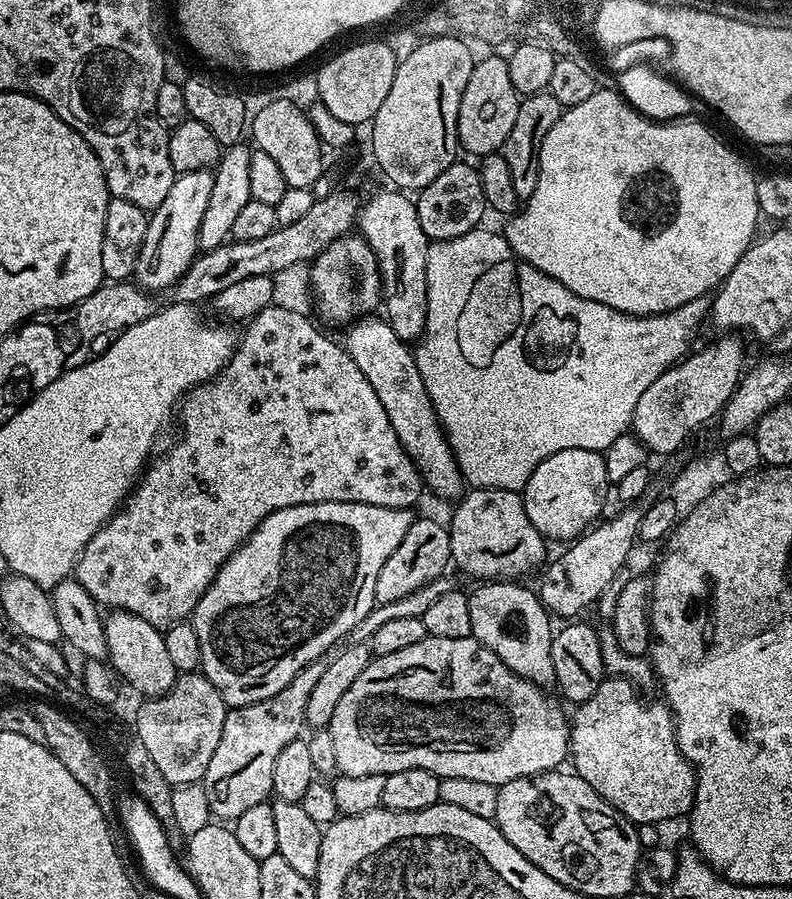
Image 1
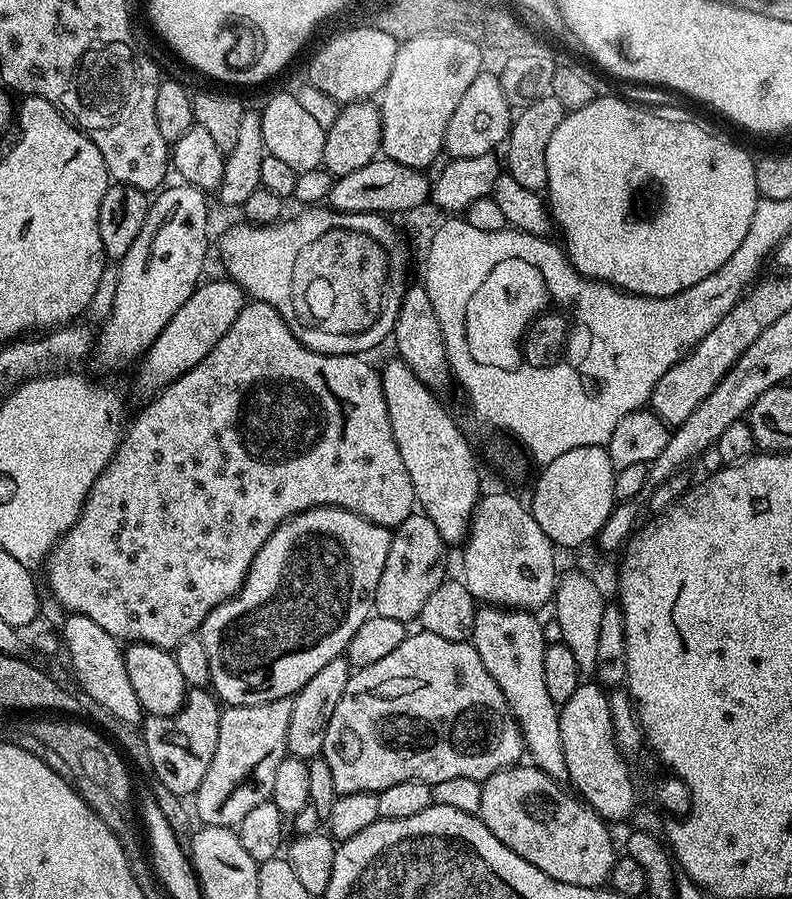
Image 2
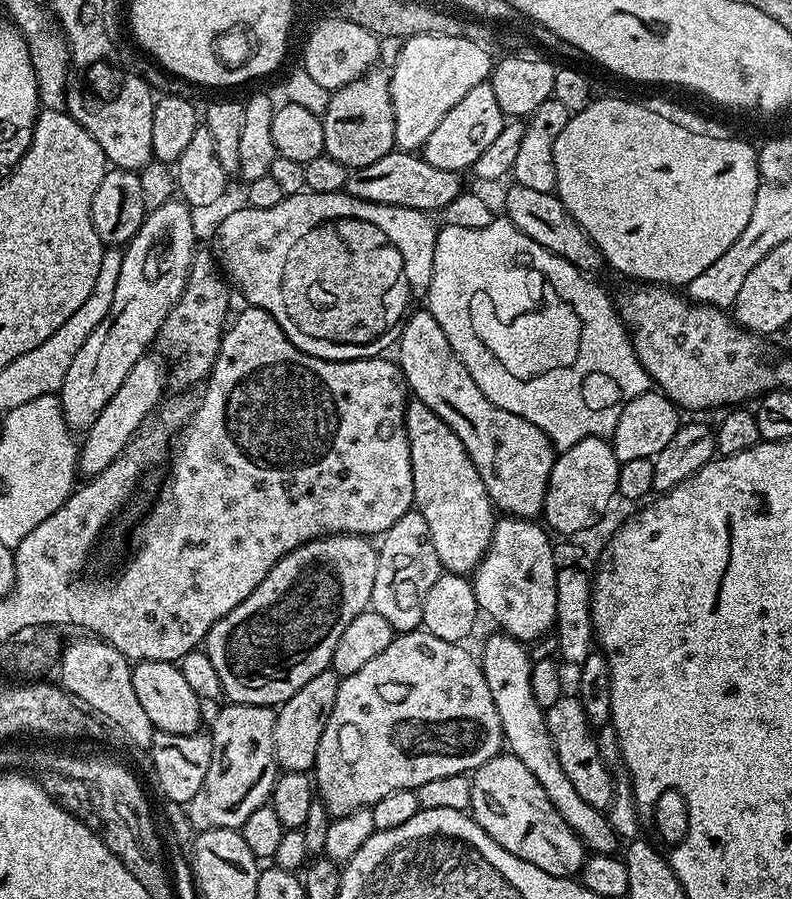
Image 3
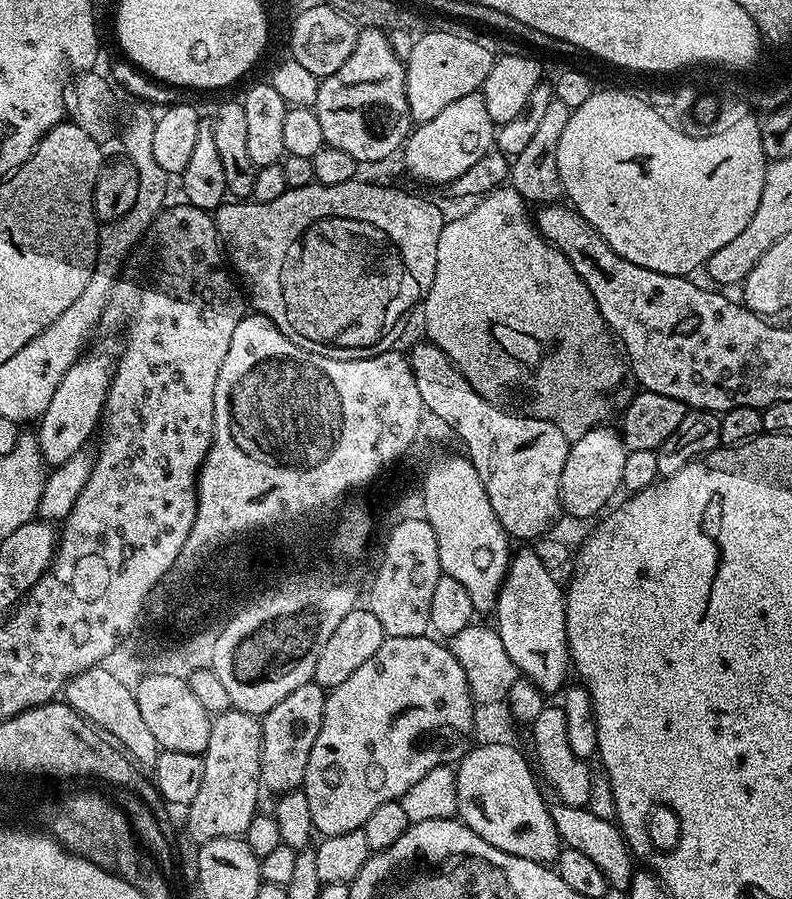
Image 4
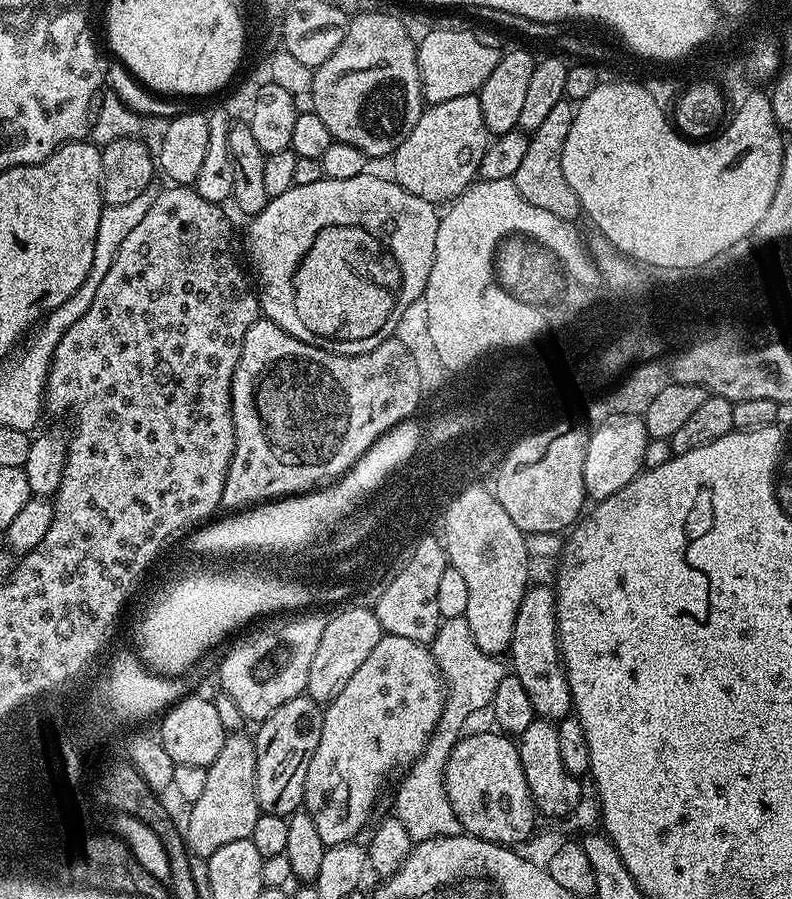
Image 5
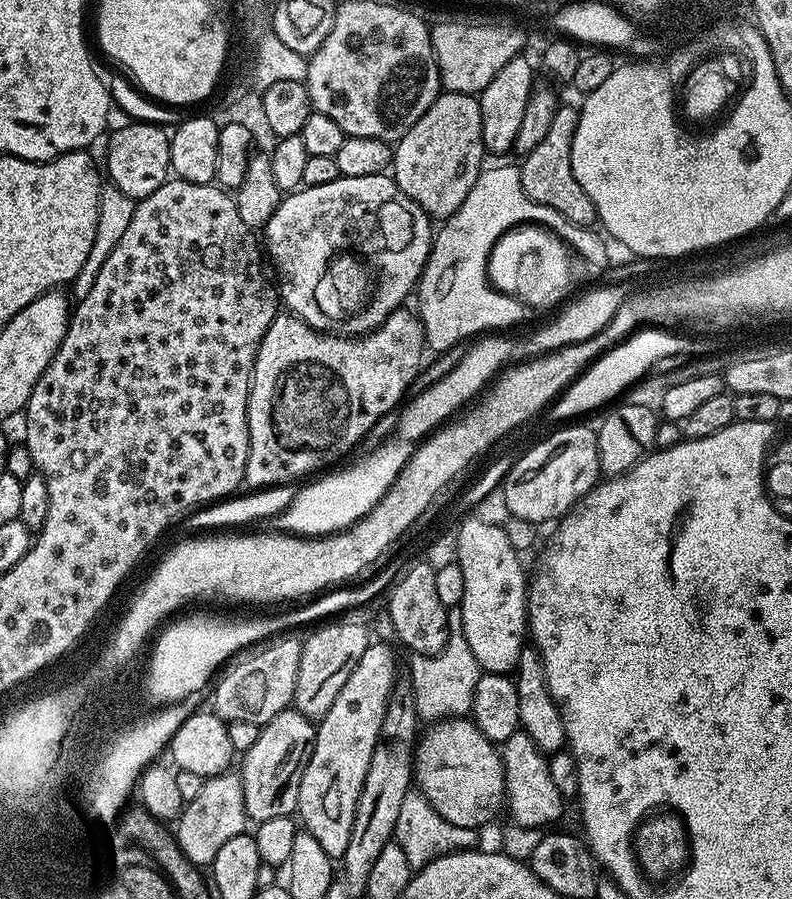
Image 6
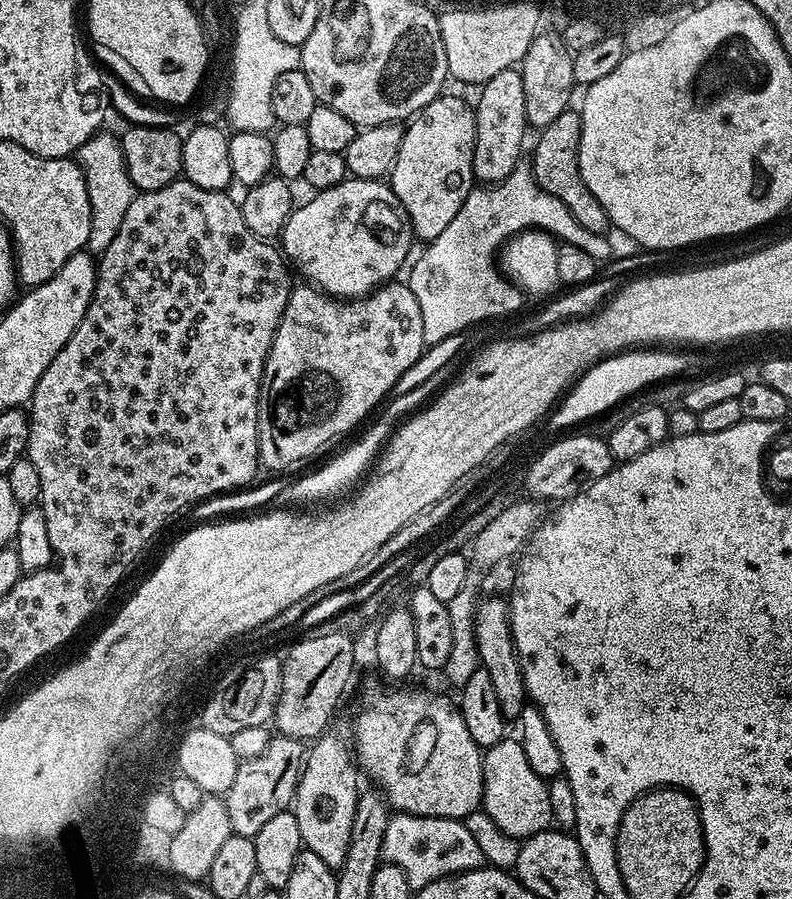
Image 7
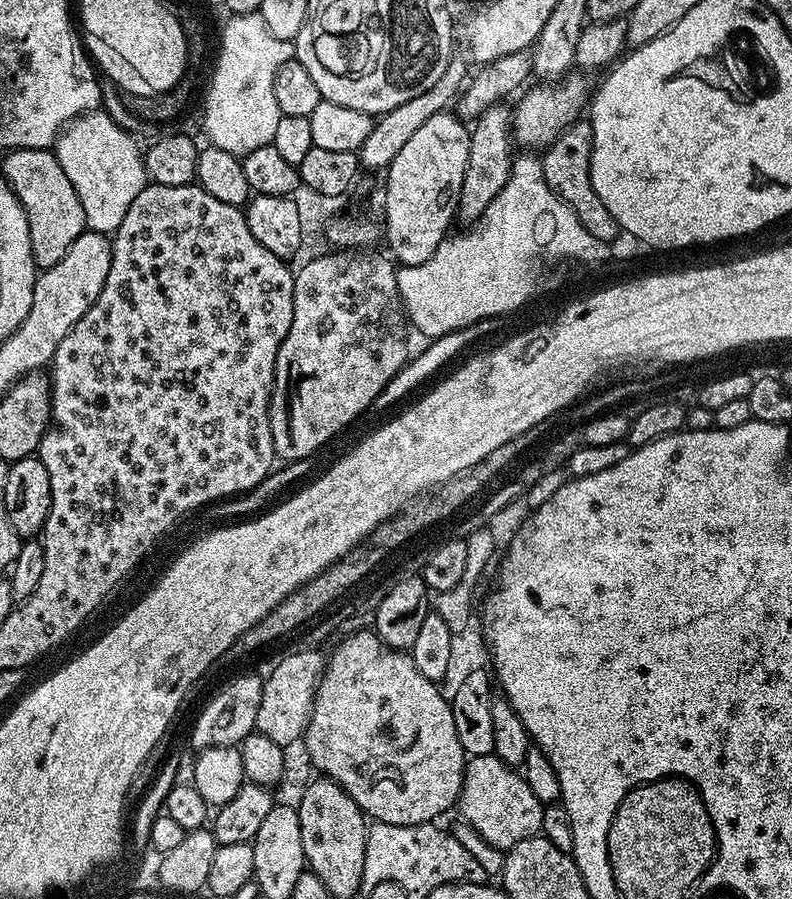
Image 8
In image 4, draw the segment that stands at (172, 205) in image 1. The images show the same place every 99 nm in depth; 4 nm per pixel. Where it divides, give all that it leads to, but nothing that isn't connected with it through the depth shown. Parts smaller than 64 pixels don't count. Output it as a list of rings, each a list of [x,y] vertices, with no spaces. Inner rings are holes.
[[[90,352],[81,355],[74,366],[66,370],[66,378],[62,378],[58,390],[54,390],[50,406],[46,406],[44,415],[38,421],[40,432],[35,437],[45,465],[57,466],[79,454],[86,445],[84,443],[94,436],[103,417],[108,387],[112,384],[114,360],[104,352]]]

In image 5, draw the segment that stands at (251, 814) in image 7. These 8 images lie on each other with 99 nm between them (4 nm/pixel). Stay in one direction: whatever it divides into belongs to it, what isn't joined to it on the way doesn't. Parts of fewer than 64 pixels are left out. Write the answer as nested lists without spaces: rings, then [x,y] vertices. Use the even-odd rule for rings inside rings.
[[[307,695],[295,696],[274,715],[263,721],[264,733],[260,745],[254,748],[256,757],[256,801],[261,813],[291,817],[304,803],[304,783],[310,758],[318,746],[322,708]]]

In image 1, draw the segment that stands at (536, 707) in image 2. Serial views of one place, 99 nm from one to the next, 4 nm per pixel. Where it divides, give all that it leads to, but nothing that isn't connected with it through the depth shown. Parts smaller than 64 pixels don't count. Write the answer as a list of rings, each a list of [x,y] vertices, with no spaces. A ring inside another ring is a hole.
[[[507,580],[477,583],[476,589],[467,593],[471,636],[494,650],[514,674],[548,690],[556,683],[554,662],[550,658],[554,620],[539,595],[524,584],[527,583]]]

